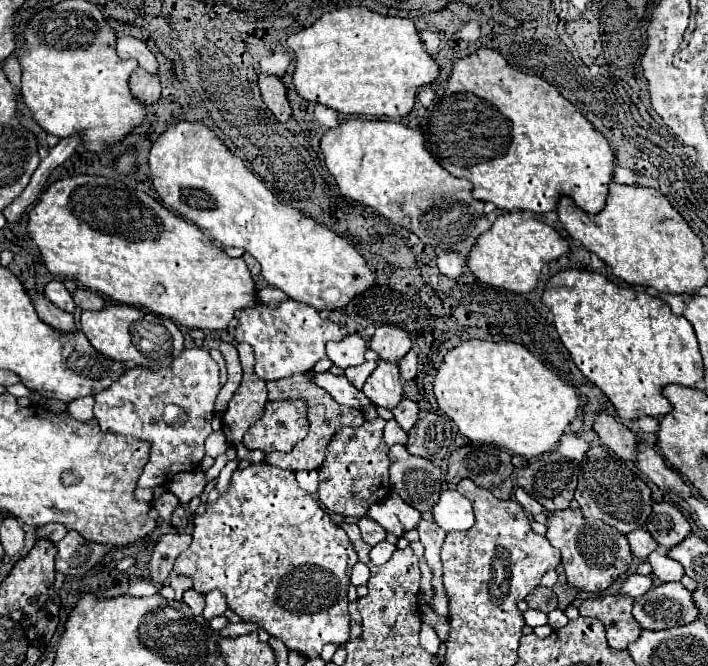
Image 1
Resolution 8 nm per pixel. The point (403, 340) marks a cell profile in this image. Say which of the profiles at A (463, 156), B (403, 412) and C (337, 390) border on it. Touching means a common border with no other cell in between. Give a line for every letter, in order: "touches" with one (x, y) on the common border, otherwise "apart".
A: apart
B: apart
C: apart

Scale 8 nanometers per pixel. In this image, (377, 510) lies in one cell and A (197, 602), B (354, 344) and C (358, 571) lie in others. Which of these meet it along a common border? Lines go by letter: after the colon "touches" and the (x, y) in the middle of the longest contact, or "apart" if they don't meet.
A: apart
B: apart
C: apart

